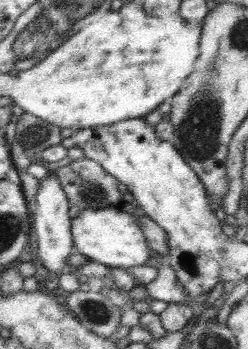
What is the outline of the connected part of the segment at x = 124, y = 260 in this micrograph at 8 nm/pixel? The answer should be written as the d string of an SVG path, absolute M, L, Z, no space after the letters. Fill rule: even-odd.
M120 208L83 209L71 220L71 233L75 247L90 262L125 269L146 265L150 258L150 247L136 216L125 213Z

